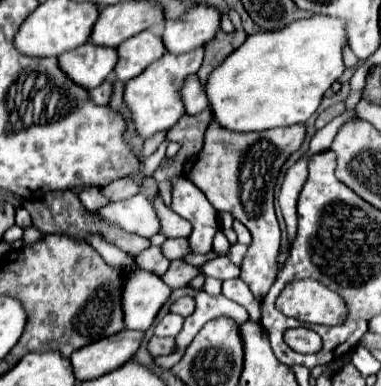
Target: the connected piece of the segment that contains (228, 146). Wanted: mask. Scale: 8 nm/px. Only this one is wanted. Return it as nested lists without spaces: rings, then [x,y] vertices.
[[[210,125],[202,151],[188,161],[186,177],[204,191],[216,211],[230,211],[252,233],[252,245],[242,263],[240,279],[250,287],[254,297],[262,301],[276,279],[276,255],[280,251],[280,227],[274,215],[274,185],[286,159],[300,149],[304,127],[288,127],[282,131],[234,133],[218,125]]]

